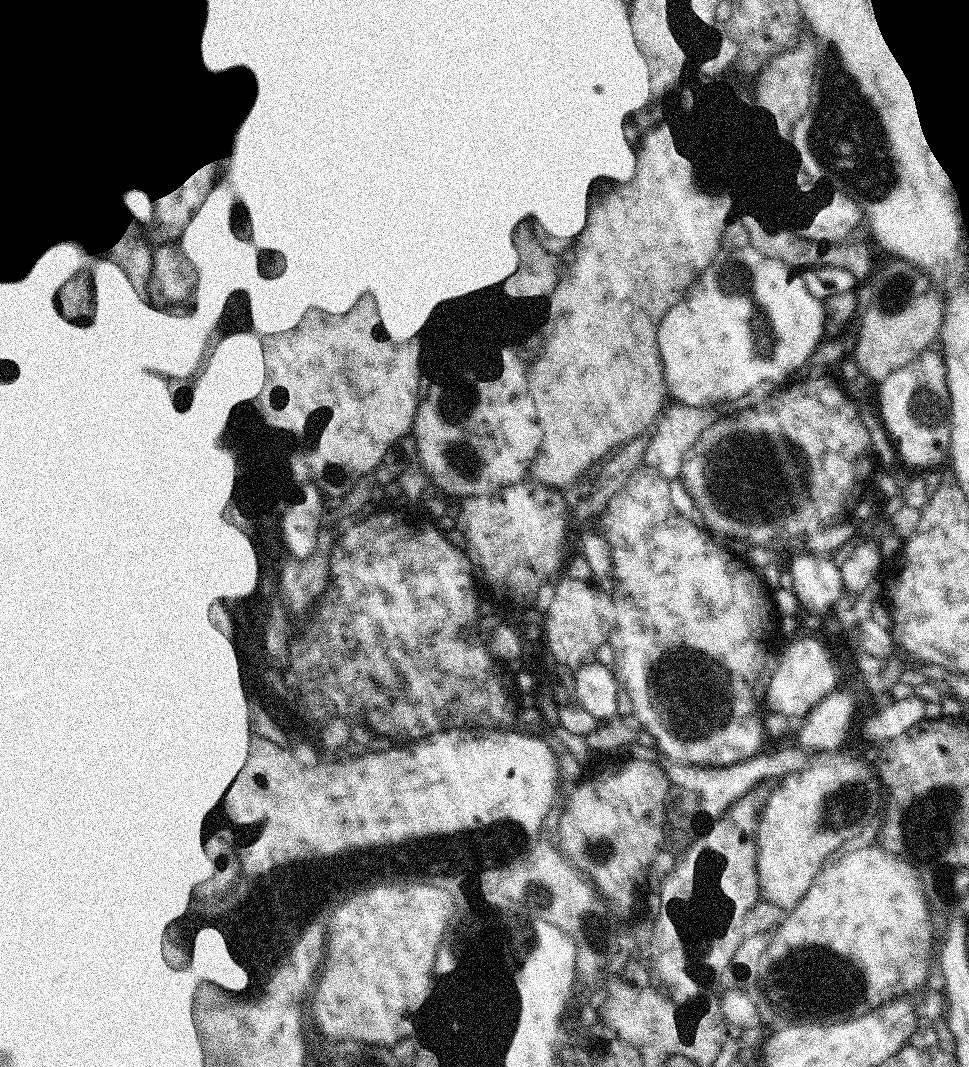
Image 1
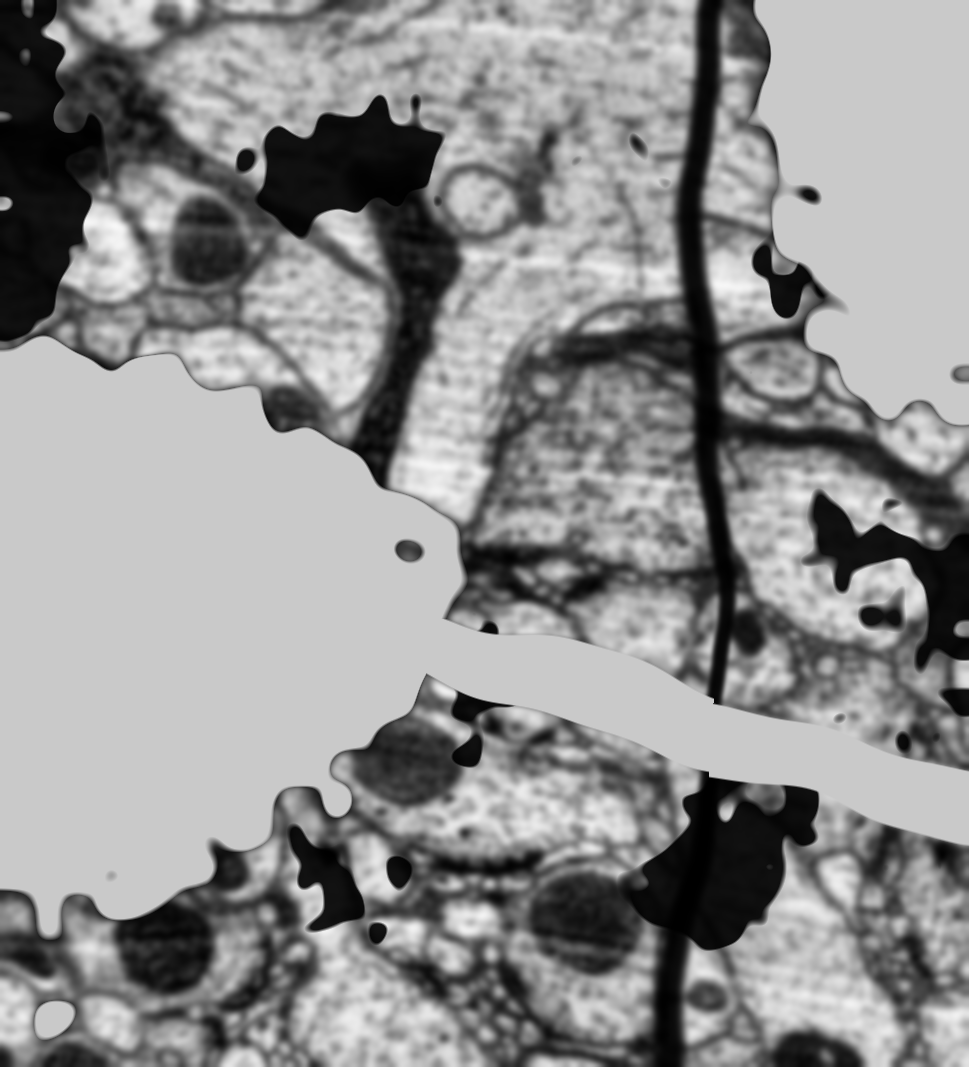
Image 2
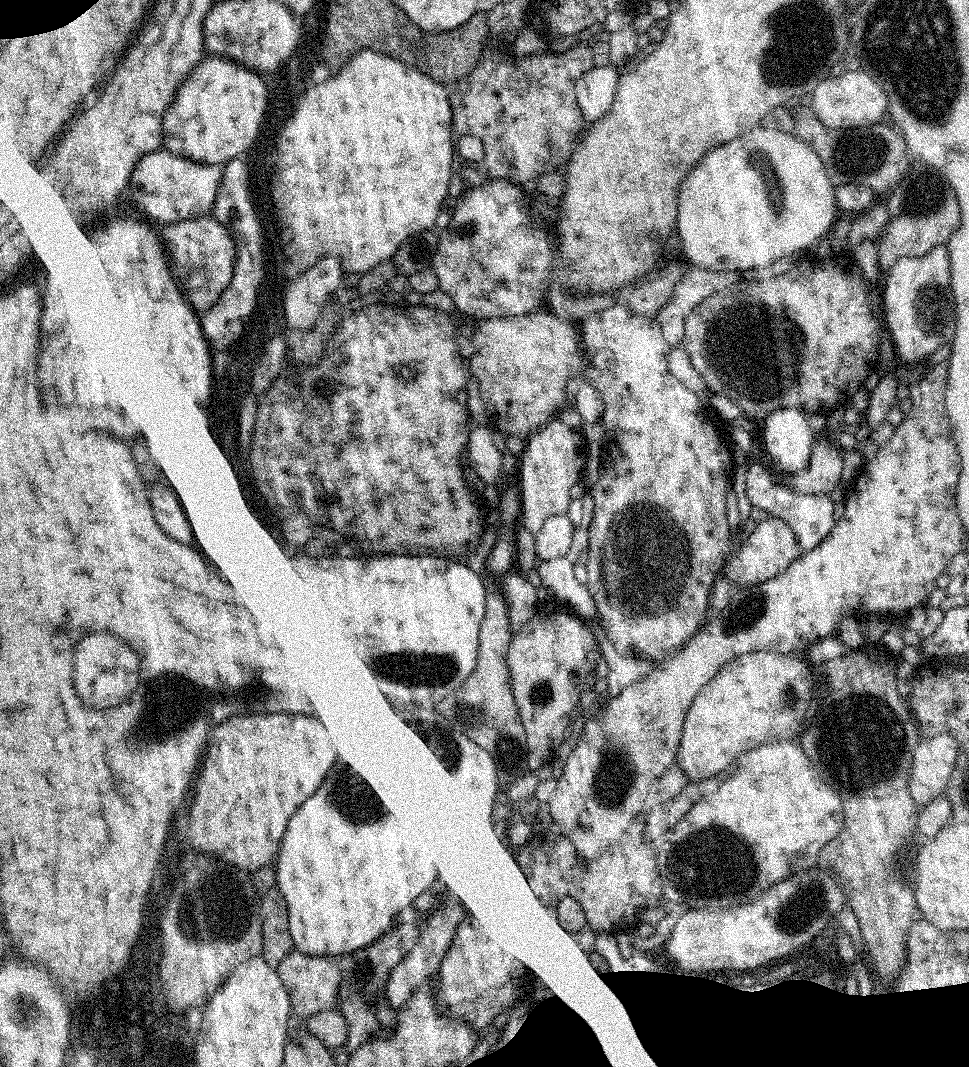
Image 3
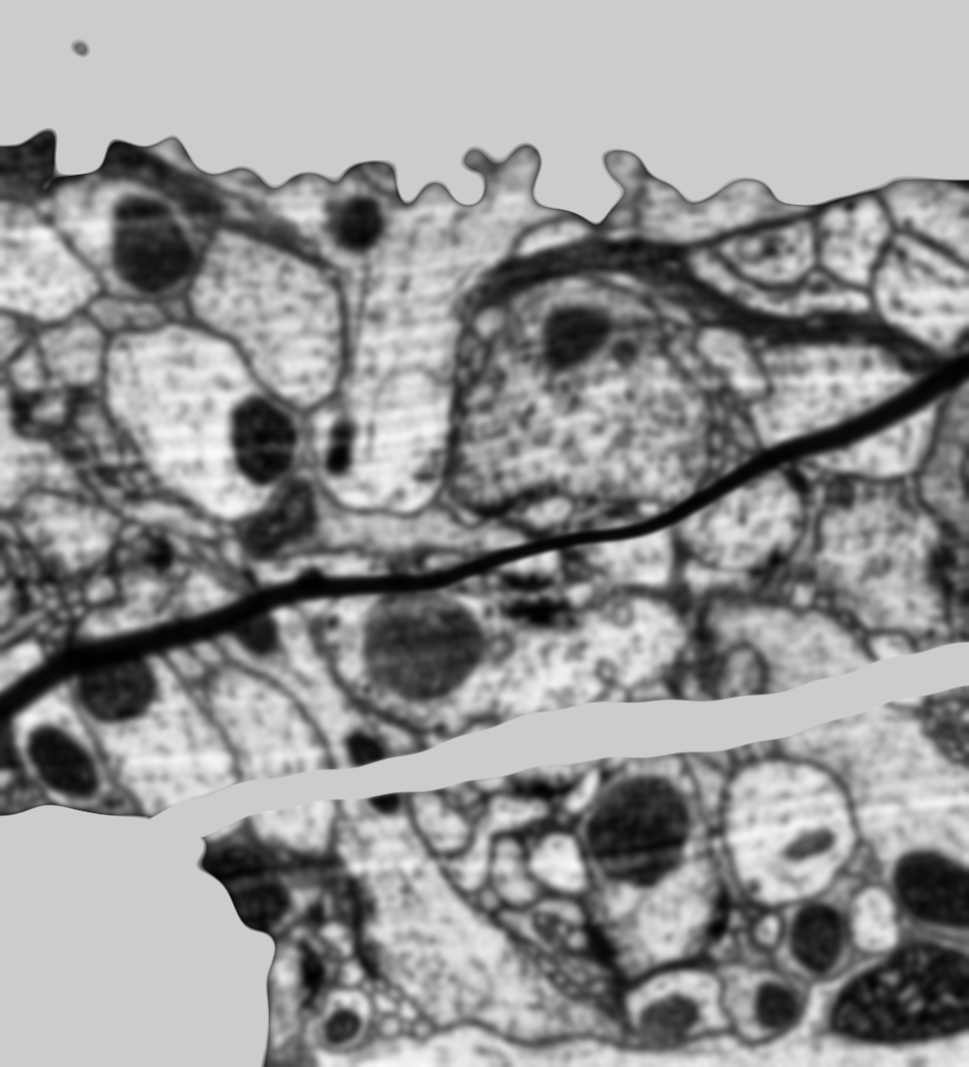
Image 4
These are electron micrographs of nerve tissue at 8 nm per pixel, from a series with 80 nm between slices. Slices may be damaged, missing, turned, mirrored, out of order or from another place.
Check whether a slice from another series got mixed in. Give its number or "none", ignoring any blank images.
none

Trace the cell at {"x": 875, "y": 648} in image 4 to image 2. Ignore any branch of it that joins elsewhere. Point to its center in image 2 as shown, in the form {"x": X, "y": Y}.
{"x": 841, "y": 875}

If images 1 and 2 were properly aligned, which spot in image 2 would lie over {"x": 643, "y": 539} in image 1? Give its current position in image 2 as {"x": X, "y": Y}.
{"x": 569, "y": 798}

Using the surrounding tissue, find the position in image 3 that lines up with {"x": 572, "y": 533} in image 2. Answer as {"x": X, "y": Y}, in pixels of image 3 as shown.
{"x": 439, "y": 458}

